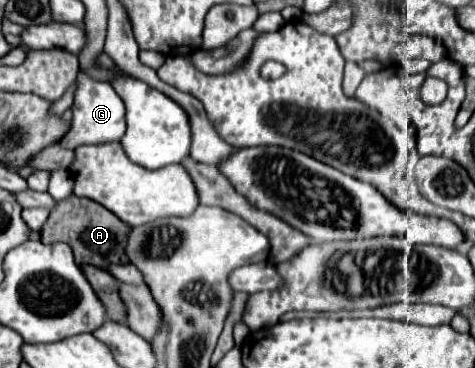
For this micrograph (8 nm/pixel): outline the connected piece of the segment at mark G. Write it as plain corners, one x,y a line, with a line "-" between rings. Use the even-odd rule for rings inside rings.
83,72
77,78
79,86
73,102
73,124
69,134
59,142
63,148
75,150
81,144
105,144
119,142
125,134
125,106
109,82
97,82
87,78

